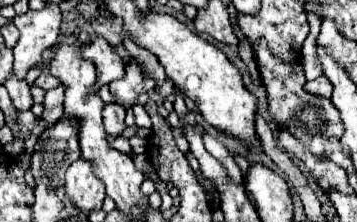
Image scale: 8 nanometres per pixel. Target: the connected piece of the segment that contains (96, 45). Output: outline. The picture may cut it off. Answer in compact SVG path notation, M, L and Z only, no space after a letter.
M99 36L91 44L85 44L81 52L83 52L83 58L93 60L97 66L97 82L93 84L91 92L99 92L101 86L123 78L125 64L119 58L119 54L107 44L107 40L103 40L103 36Z

